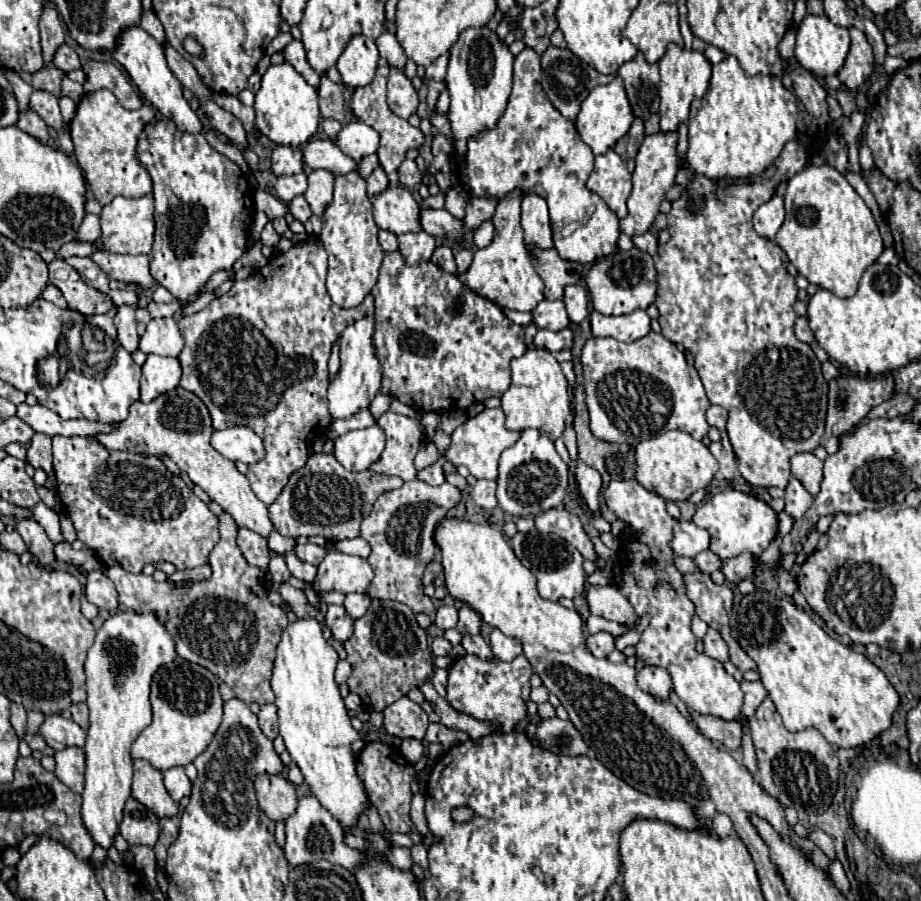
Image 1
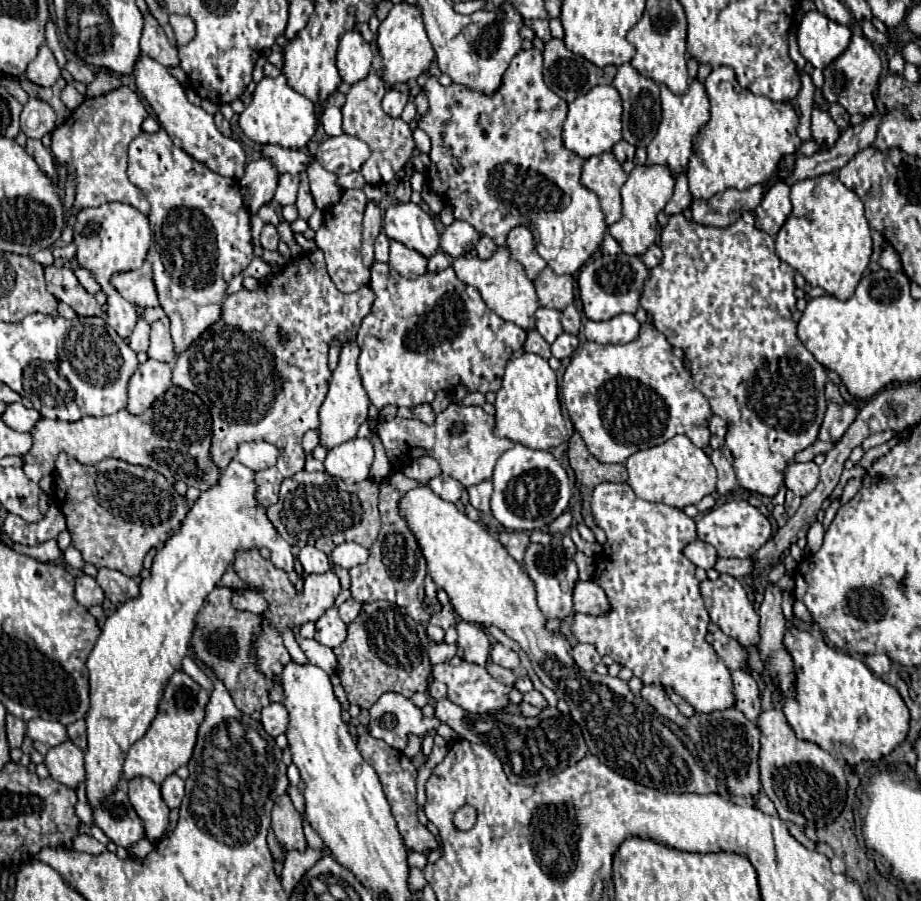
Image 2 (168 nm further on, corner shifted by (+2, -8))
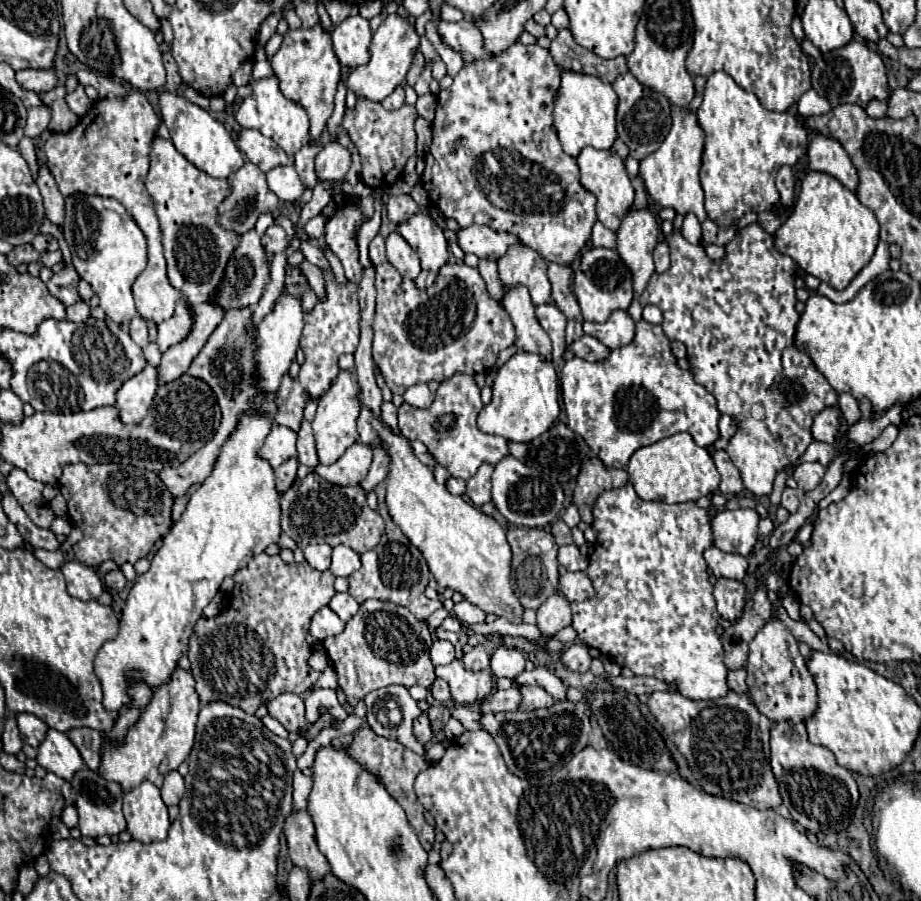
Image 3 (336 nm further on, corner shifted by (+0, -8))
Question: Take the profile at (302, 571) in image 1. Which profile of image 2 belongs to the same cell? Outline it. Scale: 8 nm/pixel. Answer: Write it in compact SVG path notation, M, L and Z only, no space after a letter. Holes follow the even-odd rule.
M233 460L221 472L217 486L203 492L191 506L181 530L157 552L151 578L141 582L141 594L127 600L105 620L101 636L87 660L91 704L85 716L85 784L87 802L93 812L109 794L117 792L129 748L149 730L165 682L181 668L181 660L189 654L187 642L205 596L233 564L235 550L253 546L267 546L271 550L271 560L279 570L291 572L295 568L291 546L277 534L265 516L265 508L255 500L253 470Z

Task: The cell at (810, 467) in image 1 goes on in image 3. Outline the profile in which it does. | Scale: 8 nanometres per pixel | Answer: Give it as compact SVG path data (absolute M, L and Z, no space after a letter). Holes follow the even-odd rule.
M803 462L795 468L793 478L797 480L799 490L809 492L823 480L823 474L825 474L825 468L819 462Z

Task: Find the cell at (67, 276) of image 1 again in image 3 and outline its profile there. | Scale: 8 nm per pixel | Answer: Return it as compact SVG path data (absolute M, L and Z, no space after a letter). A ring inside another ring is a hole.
M69 266L69 268L63 268L61 272L53 274L51 280L47 282L47 288L65 306L71 306L81 300L77 294L77 282L79 282L79 274Z

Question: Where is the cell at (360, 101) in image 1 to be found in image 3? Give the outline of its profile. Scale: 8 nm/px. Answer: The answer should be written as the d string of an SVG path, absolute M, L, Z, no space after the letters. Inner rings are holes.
M359 100L353 110L345 110L343 130L349 134L351 142L359 150L361 166L363 166L363 170L361 170L363 184L367 184L369 188L383 188L383 190L387 190L387 188L391 188L401 178L401 172L403 172L407 160L411 156L415 156L415 128L413 128L415 118L417 118L415 106L409 106L409 104L403 104L399 110L385 110L379 102Z

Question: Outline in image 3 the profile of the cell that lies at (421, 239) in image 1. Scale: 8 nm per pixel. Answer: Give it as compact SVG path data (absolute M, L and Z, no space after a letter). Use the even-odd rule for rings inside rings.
M391 232L387 236L387 260L395 266L395 270L403 278L411 278L413 280L421 272L419 256L415 254L415 250L411 250L407 240L399 232Z

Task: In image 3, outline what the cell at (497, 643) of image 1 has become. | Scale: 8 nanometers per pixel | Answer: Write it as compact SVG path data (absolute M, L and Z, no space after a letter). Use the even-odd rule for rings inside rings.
M499 646L491 656L491 670L497 678L505 676L509 680L515 680L525 668L525 656L517 648L505 648Z

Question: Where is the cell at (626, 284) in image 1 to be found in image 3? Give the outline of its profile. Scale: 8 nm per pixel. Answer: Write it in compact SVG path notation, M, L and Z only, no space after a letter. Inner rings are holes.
M587 248L581 254L581 262L575 270L573 292L577 296L583 318L589 322L605 322L611 316L611 312L627 310L635 294L631 286L629 268L619 258L617 250L609 250L609 248Z

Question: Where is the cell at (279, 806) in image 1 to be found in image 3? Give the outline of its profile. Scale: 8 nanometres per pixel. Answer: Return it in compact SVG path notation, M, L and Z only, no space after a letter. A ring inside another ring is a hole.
M307 810L291 814L285 820L285 838L289 844L289 858L293 866L299 866L309 872L309 878L323 878L331 872L327 858L319 852L315 842L315 826Z

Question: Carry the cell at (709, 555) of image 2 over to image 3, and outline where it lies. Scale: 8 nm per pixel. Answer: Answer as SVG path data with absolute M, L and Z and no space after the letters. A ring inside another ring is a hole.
M711 546L709 550L705 550L705 560L707 566L711 568L711 572L717 578L729 578L729 580L743 580L747 574L747 566L749 566L749 558L741 556L741 554L727 554L721 552L717 546Z

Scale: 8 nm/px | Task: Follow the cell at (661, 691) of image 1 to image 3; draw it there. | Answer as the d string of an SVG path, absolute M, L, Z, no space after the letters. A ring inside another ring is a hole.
M663 690L653 692L647 704L671 742L685 756L691 776L703 792L755 806L757 810L777 808L781 804L779 784L769 766L769 734L773 722L763 718L749 694L729 690L723 698L695 702L675 690Z

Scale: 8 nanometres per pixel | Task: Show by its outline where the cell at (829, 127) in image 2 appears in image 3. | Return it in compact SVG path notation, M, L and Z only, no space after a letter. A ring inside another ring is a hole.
M815 134L813 142L809 144L807 156L809 156L809 168L811 170L831 174L833 178L837 178L851 192L857 190L857 186L859 186L857 170L851 164L847 152L843 150L843 146L837 140Z

